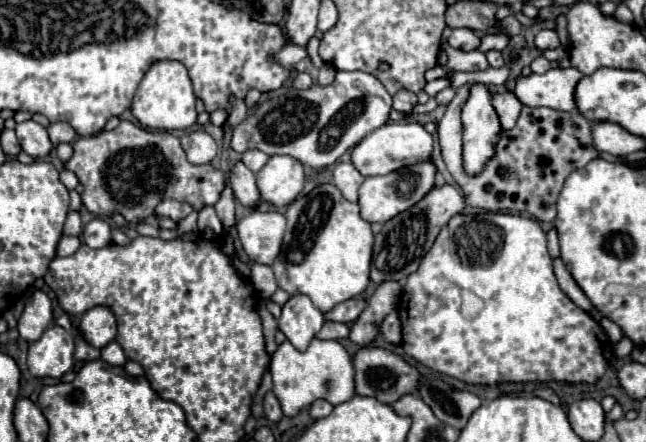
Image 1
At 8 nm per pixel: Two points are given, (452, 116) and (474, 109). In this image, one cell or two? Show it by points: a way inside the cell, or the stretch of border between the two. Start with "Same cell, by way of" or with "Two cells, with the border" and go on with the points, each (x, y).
Two cells, with the border (473, 84), (473, 88), (471, 88), (470, 91), (470, 96), (468, 97), (468, 100), (466, 101), (466, 104), (464, 105), (461, 114), (463, 170)

